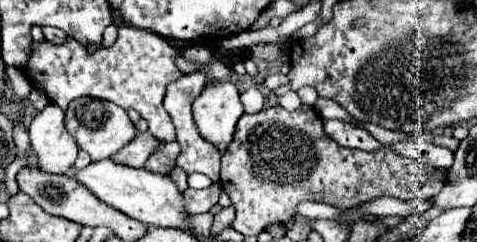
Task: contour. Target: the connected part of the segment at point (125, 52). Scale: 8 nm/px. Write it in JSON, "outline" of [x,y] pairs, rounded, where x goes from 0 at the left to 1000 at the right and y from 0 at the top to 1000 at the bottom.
{"outline":[[[254,103],[245,169],[233,194],[208,194],[195,219],[153,161],[140,161],[128,186],[111,186],[107,169],[69,169],[48,302],[73,368],[90,376],[103,417],[119,426],[128,450],[140,450],[153,409],[174,393],[224,409],[258,450],[283,450],[312,508],[308,541],[333,583],[363,583],[367,525],[342,450],[342,393],[358,335],[384,318],[367,269],[371,236],[384,236],[384,211],[358,186],[346,153]]]}

